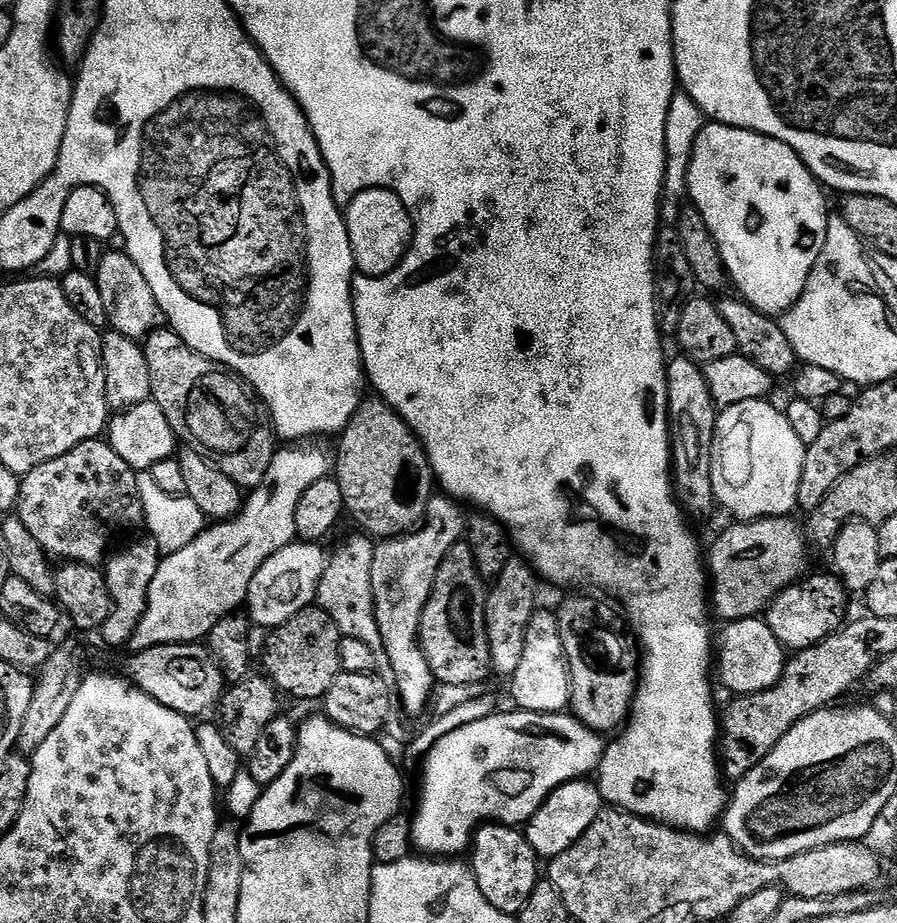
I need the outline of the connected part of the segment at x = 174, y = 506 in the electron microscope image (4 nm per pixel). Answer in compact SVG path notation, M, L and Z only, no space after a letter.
M151 472L139 473L136 481L144 511L143 527L148 528L157 545L152 540L140 540L137 544L122 549L116 557L113 555L103 569L115 614L104 623L102 635L112 648L120 648L123 644L131 645L132 636L138 630L138 622L148 608L150 582L154 582L154 574L158 574L162 553L171 554L190 546L190 542L194 542L194 538L198 538L198 534L206 527L206 517L202 514L202 510L198 510L198 506L194 506L190 497L165 494L154 482Z

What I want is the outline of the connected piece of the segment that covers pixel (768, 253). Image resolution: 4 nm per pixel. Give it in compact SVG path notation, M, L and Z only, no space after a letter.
M715 122L705 123L698 142L694 142L688 200L697 208L713 236L731 287L741 292L736 291L745 303L767 316L776 318L792 309L808 285L810 270L814 270L814 262L818 262L818 254L822 254L826 242L830 209L824 195L820 181L786 142Z

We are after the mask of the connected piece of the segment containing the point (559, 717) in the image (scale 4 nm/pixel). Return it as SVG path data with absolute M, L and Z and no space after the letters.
M500 710L488 718L469 725L462 726L461 729L454 730L452 734L446 734L444 738L437 742L432 750L422 760L424 766L424 781L420 784L420 813L411 817L412 822L412 842L417 853L423 854L428 858L456 858L461 854L467 853L472 843L473 836L481 822L495 822L497 824L507 824L509 826L524 826L532 819L539 808L544 804L544 800L552 793L555 788L560 788L564 784L569 784L571 780L579 780L587 777L587 772L595 773L600 766L600 759L604 757L606 747L601 733L592 732L584 724L578 722L571 714L534 714L533 712L522 712L511 710L505 712Z

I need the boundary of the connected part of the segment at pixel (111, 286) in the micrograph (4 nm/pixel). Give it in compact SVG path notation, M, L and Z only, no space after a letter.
M105 251L102 266L98 266L95 274L98 291L106 306L108 328L118 334L126 334L126 338L142 342L165 323L164 311L162 306L158 306L158 298L154 298L154 290L150 290L150 282L146 282L142 270L138 270L138 262L134 262L127 251L119 251Z

